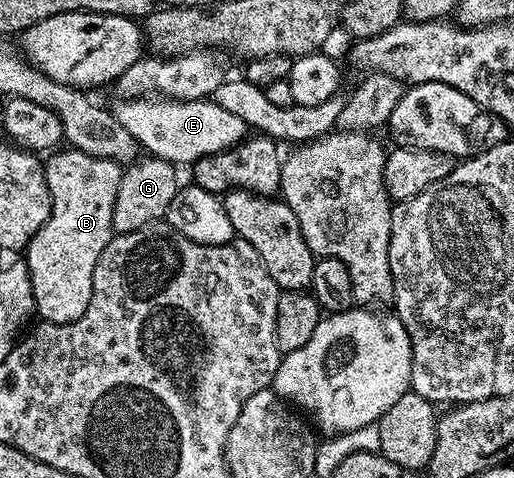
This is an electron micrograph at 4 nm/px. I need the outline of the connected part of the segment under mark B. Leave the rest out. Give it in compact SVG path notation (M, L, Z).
M74 146L68 149L46 157L51 213L25 249L35 312L48 324L71 324L89 310L93 270L113 235L113 202L123 177L120 161L91 156Z

